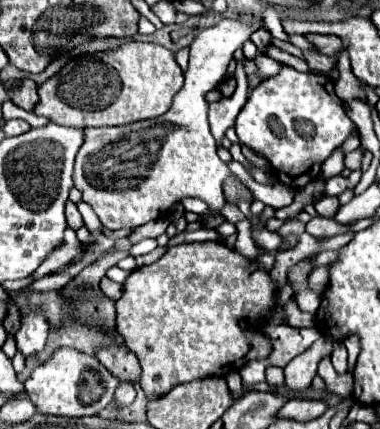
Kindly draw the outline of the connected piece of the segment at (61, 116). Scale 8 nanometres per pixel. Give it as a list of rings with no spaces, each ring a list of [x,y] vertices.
[[[129,40],[117,48],[69,60],[59,74],[39,86],[39,102],[33,112],[71,128],[123,126],[165,114],[181,86],[183,70],[173,52],[161,44]]]

